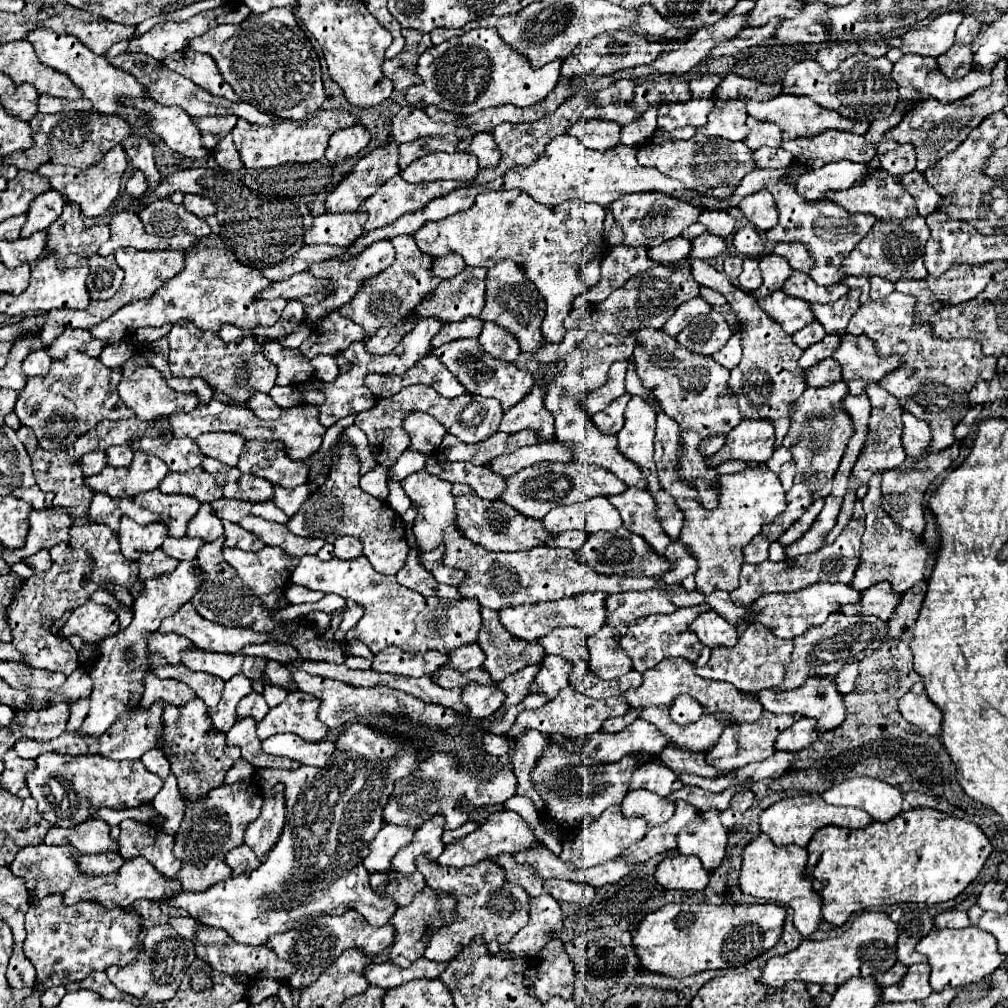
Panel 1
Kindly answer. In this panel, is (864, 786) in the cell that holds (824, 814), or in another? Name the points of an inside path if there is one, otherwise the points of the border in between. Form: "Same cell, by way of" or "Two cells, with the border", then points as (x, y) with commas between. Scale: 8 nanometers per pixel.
Two cells, with the border (823, 799), (825, 800), (825, 803), (828, 803), (829, 805), (851, 806), (862, 809), (863, 811), (869, 813), (869, 815), (873, 818), (873, 821)

